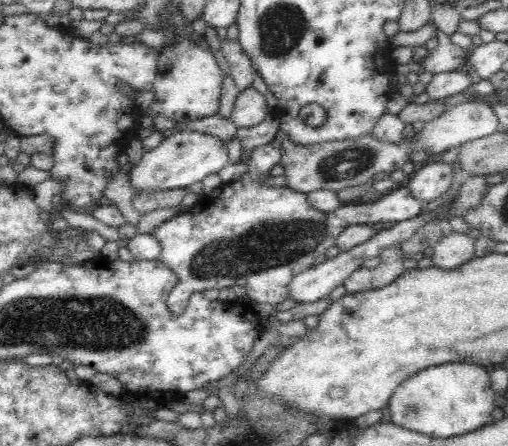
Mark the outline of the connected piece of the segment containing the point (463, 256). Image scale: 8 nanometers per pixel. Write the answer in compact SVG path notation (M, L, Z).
M450 232L437 242L432 255L433 265L442 269L456 269L475 256L475 239L468 233Z

